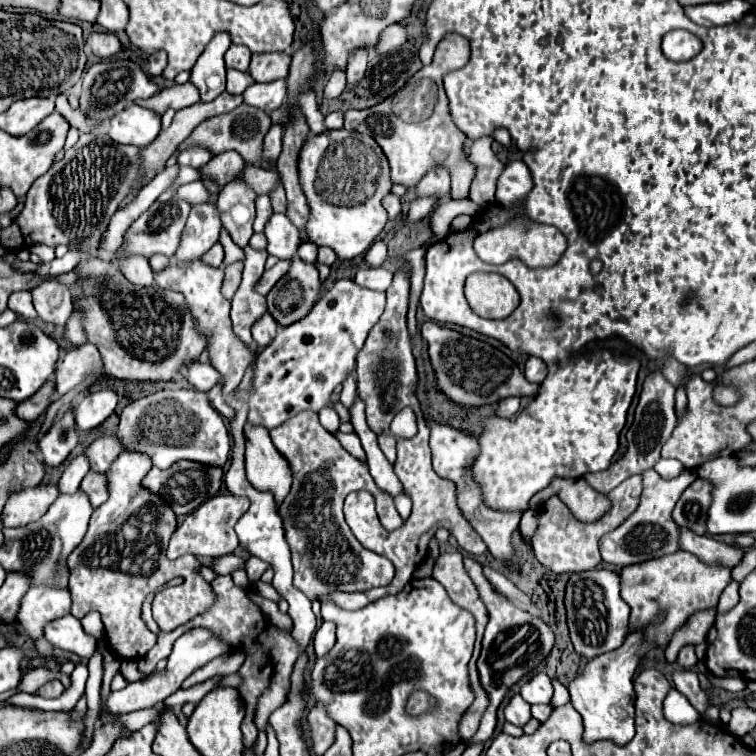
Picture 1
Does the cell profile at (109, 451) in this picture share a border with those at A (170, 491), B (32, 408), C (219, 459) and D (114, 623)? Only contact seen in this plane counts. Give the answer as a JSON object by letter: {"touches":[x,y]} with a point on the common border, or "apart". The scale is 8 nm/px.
{"A":"apart","B":"apart","C":{"touches":[119,441]},"D":{"touches":[113,461]}}

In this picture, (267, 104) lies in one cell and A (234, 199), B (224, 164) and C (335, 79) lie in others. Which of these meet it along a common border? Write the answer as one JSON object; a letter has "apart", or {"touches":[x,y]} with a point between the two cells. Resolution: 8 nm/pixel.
{"A":"apart","B":"apart","C":"apart"}

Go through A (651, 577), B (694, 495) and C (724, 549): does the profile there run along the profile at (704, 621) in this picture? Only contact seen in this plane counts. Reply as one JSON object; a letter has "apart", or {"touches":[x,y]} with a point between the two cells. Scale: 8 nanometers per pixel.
{"A":{"touches":[687,622]},"B":"apart","C":"apart"}

